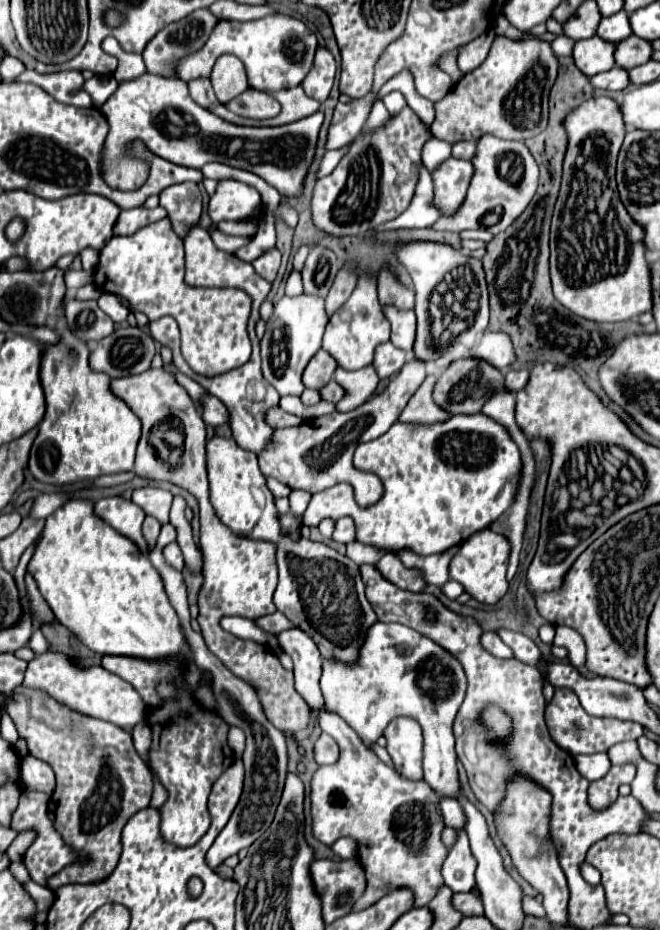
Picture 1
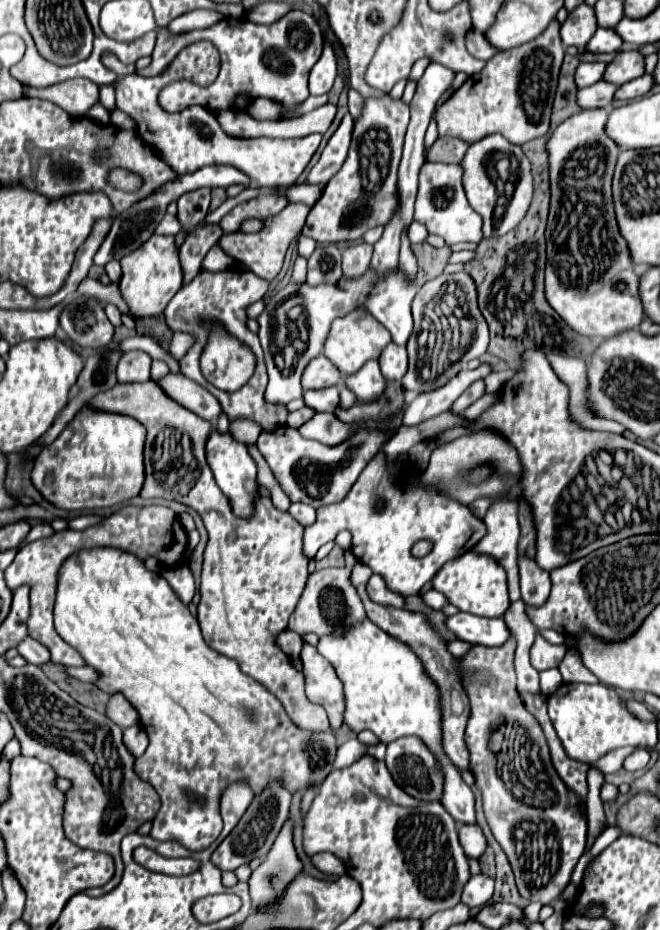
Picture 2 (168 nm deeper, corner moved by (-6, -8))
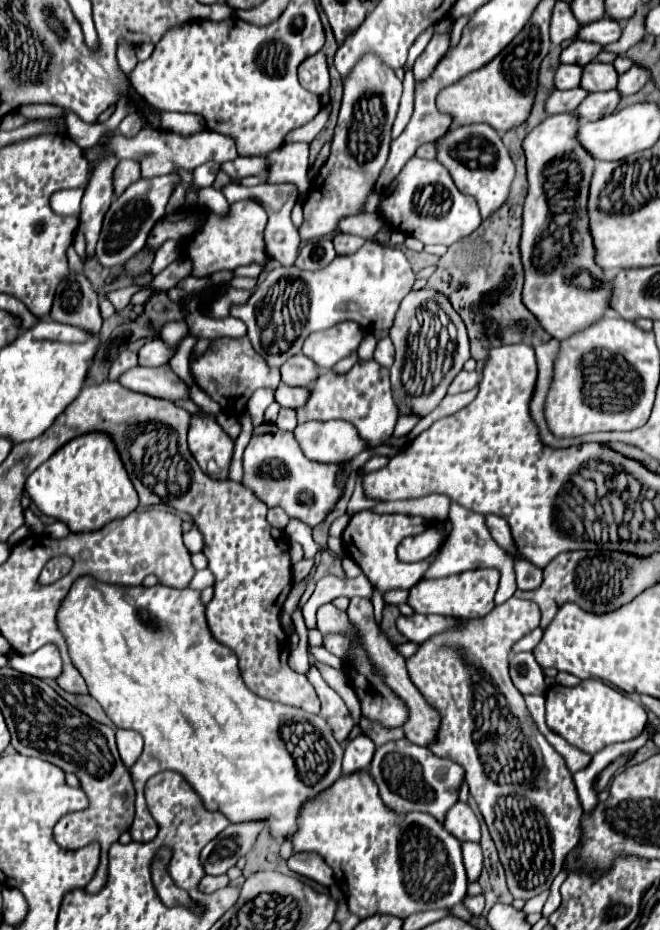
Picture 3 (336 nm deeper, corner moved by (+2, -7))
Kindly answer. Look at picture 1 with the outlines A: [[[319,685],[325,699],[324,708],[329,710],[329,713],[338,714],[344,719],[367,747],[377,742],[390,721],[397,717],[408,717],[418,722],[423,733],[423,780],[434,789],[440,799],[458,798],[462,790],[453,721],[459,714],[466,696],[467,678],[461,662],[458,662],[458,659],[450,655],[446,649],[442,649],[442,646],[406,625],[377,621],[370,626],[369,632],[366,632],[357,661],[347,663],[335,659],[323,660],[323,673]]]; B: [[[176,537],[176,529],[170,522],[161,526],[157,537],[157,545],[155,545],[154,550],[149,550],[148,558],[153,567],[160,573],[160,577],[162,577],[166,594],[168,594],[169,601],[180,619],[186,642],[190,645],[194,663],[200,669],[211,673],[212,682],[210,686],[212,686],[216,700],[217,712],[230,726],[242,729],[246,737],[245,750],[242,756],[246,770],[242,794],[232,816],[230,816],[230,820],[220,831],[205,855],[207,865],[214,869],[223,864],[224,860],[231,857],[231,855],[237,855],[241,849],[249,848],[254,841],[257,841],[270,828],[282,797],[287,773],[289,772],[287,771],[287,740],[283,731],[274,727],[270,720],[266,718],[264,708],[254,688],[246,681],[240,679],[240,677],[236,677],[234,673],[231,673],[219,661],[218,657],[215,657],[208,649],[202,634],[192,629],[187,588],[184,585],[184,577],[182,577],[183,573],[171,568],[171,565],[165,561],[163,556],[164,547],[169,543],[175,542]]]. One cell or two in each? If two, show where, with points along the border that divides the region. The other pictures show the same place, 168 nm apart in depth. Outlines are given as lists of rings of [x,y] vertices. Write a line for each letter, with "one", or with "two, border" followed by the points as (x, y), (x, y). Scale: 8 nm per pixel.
A: one
B: one

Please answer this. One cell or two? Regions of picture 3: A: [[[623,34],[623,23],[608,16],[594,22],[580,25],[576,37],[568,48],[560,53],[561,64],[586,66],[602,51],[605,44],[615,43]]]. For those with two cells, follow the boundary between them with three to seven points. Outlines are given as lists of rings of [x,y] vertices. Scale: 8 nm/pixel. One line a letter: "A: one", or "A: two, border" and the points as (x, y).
A: two, border (573, 41), (575, 39), (582, 39), (599, 43), (602, 46)

